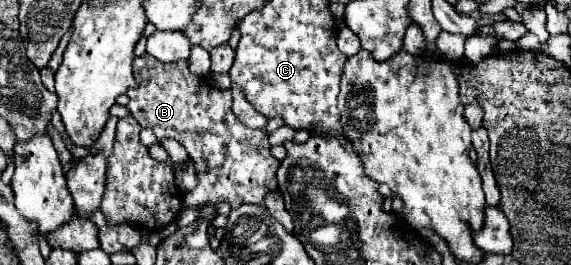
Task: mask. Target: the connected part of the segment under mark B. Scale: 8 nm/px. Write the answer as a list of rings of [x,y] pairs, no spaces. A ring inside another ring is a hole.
[[[144,54],[140,58],[134,58],[132,62],[134,78],[138,78],[138,86],[130,88],[126,94],[130,98],[128,110],[136,118],[136,122],[142,128],[150,128],[158,140],[162,138],[174,138],[178,140],[188,156],[194,162],[198,186],[196,190],[188,192],[184,196],[186,206],[202,206],[202,204],[218,204],[218,202],[230,202],[232,208],[238,208],[244,202],[260,204],[264,196],[270,190],[276,190],[276,170],[280,162],[270,154],[270,142],[268,134],[262,130],[254,130],[238,122],[238,118],[232,112],[232,92],[230,90],[216,90],[210,88],[204,78],[198,78],[190,74],[188,62],[174,62],[174,64],[162,64],[150,54]]]

